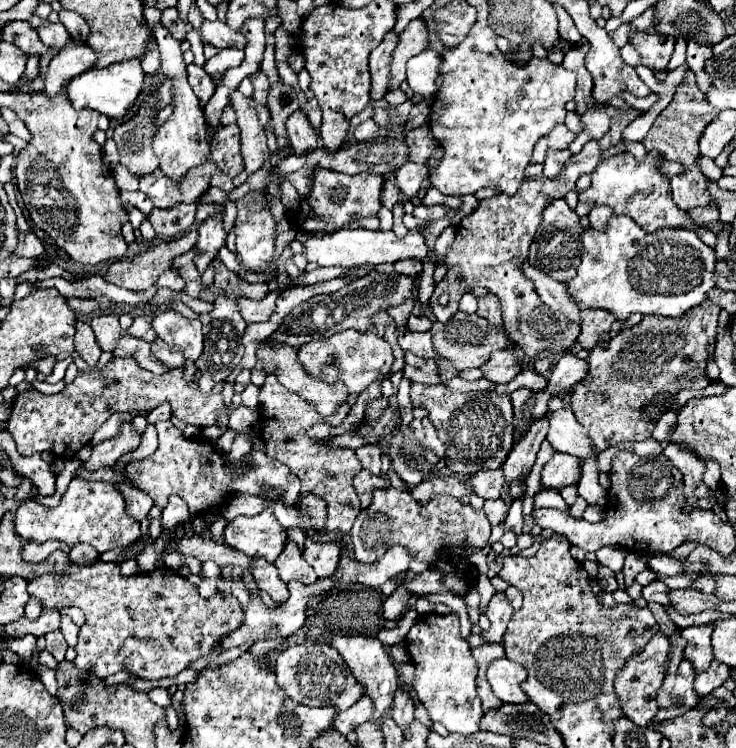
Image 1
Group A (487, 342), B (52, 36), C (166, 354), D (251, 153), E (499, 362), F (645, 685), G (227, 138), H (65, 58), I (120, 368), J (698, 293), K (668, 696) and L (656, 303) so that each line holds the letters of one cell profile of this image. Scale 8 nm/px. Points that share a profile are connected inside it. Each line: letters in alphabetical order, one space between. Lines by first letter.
A
B
C
D
E
F
G
H
I
J L
K

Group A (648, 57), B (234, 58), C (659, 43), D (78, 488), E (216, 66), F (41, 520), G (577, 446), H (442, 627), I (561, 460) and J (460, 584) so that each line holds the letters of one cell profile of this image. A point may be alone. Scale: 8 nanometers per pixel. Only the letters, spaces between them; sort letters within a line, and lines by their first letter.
A C
B E
D F
G
H
I
J

